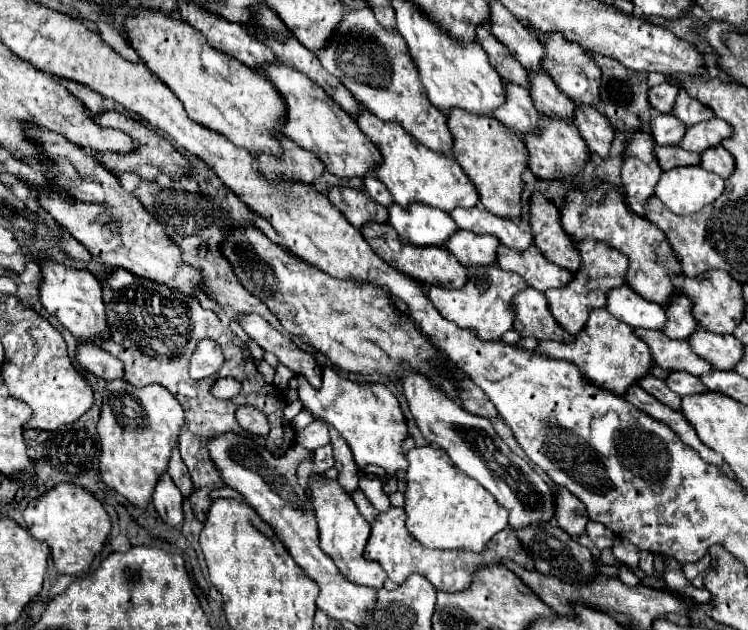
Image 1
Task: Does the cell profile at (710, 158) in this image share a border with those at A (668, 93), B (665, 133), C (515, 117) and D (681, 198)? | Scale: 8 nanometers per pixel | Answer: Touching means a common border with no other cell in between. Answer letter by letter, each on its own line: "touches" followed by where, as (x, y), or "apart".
A: apart
B: apart
C: apart
D: touches (712, 172)

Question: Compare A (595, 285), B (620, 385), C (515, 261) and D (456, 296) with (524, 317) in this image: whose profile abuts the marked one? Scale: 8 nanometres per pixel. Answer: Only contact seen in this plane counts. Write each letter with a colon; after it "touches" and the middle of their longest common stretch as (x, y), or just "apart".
A: touches (554, 318)
B: touches (558, 340)
C: touches (536, 289)
D: touches (514, 308)

